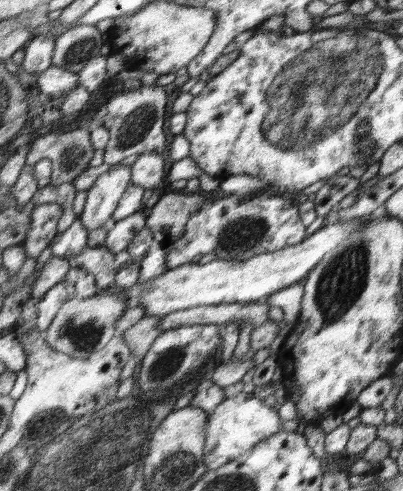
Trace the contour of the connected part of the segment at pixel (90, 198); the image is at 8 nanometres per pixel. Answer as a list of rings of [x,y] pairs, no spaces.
[[[115,167],[98,176],[87,190],[82,213],[77,217],[83,228],[93,231],[110,224],[110,218],[121,202],[126,188],[132,184],[130,167]]]

